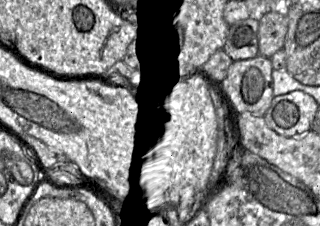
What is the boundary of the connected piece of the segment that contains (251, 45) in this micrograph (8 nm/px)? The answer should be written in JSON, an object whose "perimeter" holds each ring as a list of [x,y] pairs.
{"perimeter":[[[246,19],[229,27],[223,51],[233,60],[252,59],[259,55],[260,20]]]}

